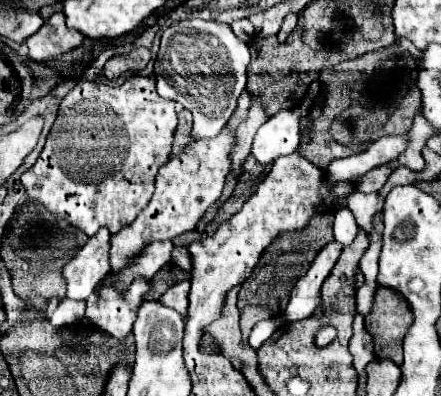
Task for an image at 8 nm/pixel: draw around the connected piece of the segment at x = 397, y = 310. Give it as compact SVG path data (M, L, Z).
M391 289L375 291L373 309L365 315L365 329L375 337L375 357L403 363L403 337L413 323L411 309Z

